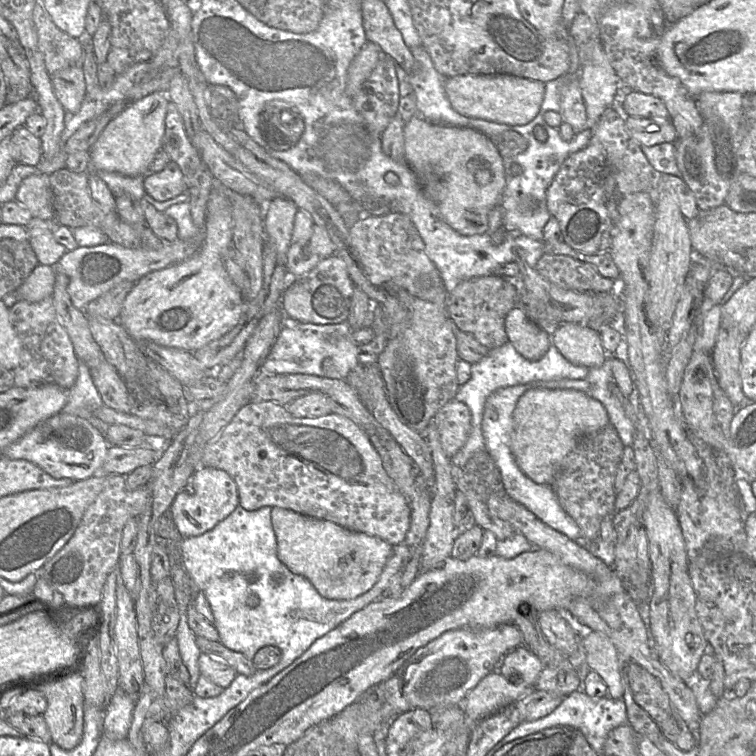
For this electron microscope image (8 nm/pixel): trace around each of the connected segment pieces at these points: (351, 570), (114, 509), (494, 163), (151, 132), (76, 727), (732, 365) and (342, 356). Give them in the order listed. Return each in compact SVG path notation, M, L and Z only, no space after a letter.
M272 507L271 523L279 560L292 573L310 581L326 599L346 600L367 592L393 553L393 546L378 537L281 507Z
M108 474L102 491L87 507L83 517L69 541L52 558L50 558L36 575L42 576L45 581L63 598L67 608L81 608L98 606L101 600L102 590L107 576L118 565L122 529L128 519L138 517L144 510L151 496L151 480L135 490L129 491L125 486L125 478L122 475Z
M416 115L405 124L404 141L404 163L412 169L419 187L436 205L445 222L464 236L485 233L489 227L489 212L500 205L505 189L503 160L491 139L471 128L431 123Z
M152 92L130 103L103 129L90 150L90 166L95 171L128 176L146 176L158 151L162 150L169 98L166 92Z
M73 671L55 679L42 681L29 690L38 690L47 700L43 717L52 742L64 750L72 750L81 741L84 732L84 681L81 671Z
M721 316L712 352L713 368L720 388L735 408L751 402L742 390L740 377L740 352L746 336L731 316Z
M288 319L262 361L259 373L306 374L347 380L357 363L357 346L350 341L350 326L347 321L339 324L314 324Z

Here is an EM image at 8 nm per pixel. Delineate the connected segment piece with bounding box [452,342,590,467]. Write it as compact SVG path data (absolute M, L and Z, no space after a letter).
M505 342L501 346L488 350L485 356L471 365L470 378L458 387L456 400L464 403L471 413L471 430L464 446L452 457L452 464L463 467L466 461L477 451L486 450L482 433L482 418L486 399L497 389L515 385L533 385L559 379L581 379L588 377L590 369L569 362L557 348L549 344L548 350L538 360L528 360L521 356L514 347Z

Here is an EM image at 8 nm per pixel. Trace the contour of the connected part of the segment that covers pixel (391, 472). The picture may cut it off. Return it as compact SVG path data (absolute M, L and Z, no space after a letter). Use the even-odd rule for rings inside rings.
M377 425L375 433L368 435L372 445L381 456L383 466L387 474L393 479L400 492L406 497L411 510L411 523L404 543L408 546L408 557L401 572L401 586L406 589L422 571L422 549L423 542L430 525L430 510L432 495L431 490L421 475L420 469L414 465L414 461L404 452L395 439L385 430Z

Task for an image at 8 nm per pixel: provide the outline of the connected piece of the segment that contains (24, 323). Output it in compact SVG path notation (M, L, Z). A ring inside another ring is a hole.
M52 296L39 302L17 299L7 304L10 322L21 344L21 357L14 371L14 383L23 386L55 384L69 390L77 378L78 359L71 340L58 319Z

